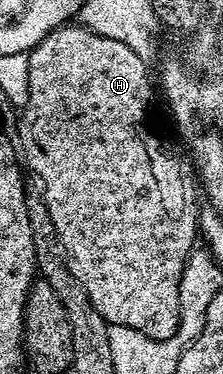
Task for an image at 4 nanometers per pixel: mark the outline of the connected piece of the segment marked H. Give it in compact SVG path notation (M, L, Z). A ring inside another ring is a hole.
M64 24L45 40L38 42L27 54L29 68L28 100L21 108L23 114L19 118L19 142L21 158L27 161L29 169L35 173L40 182L41 193L45 204L49 208L49 216L53 220L53 228L57 228L57 236L63 245L63 252L67 255L67 267L77 276L77 280L85 288L93 308L101 312L101 316L111 326L133 328L150 338L159 338L159 325L167 326L167 334L175 334L179 327L179 289L181 276L192 250L196 249L199 231L200 207L195 206L195 190L183 171L183 166L167 151L167 146L147 127L147 101L151 98L151 82L147 79L148 63L133 48L121 44L121 40L109 40L109 36L94 34L81 24Z

